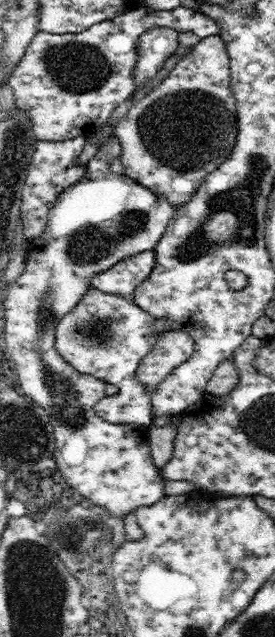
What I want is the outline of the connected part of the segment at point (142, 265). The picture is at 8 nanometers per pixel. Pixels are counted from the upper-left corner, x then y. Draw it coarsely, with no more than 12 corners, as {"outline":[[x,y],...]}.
{"outline":[[144,250],[94,274],[91,286],[134,298],[156,253]]}

